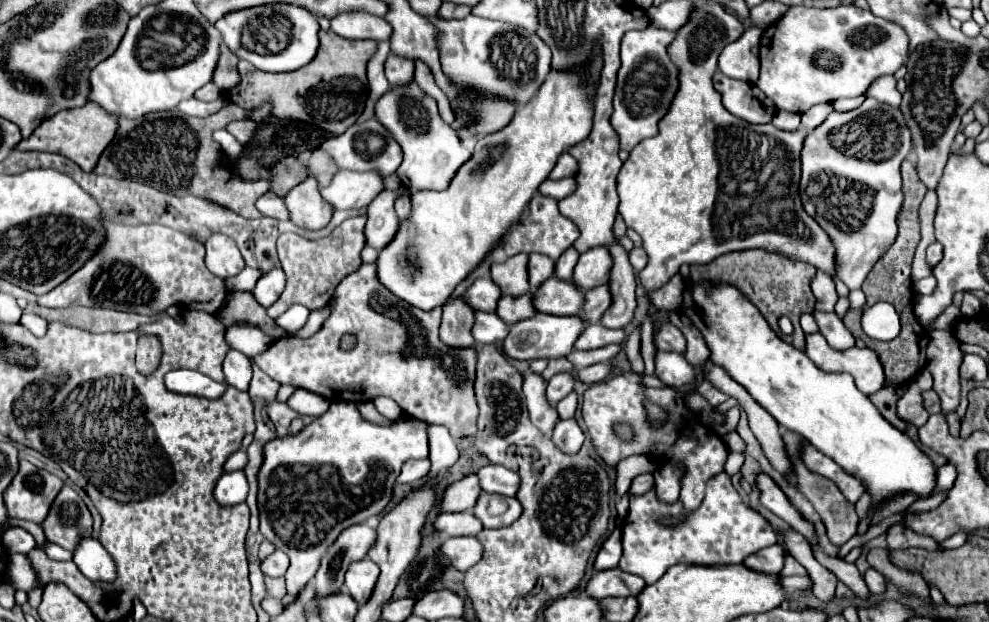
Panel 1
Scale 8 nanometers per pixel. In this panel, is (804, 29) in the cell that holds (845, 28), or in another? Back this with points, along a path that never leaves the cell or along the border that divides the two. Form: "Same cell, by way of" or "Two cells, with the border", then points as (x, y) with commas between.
Same cell, by way of (825, 34)

